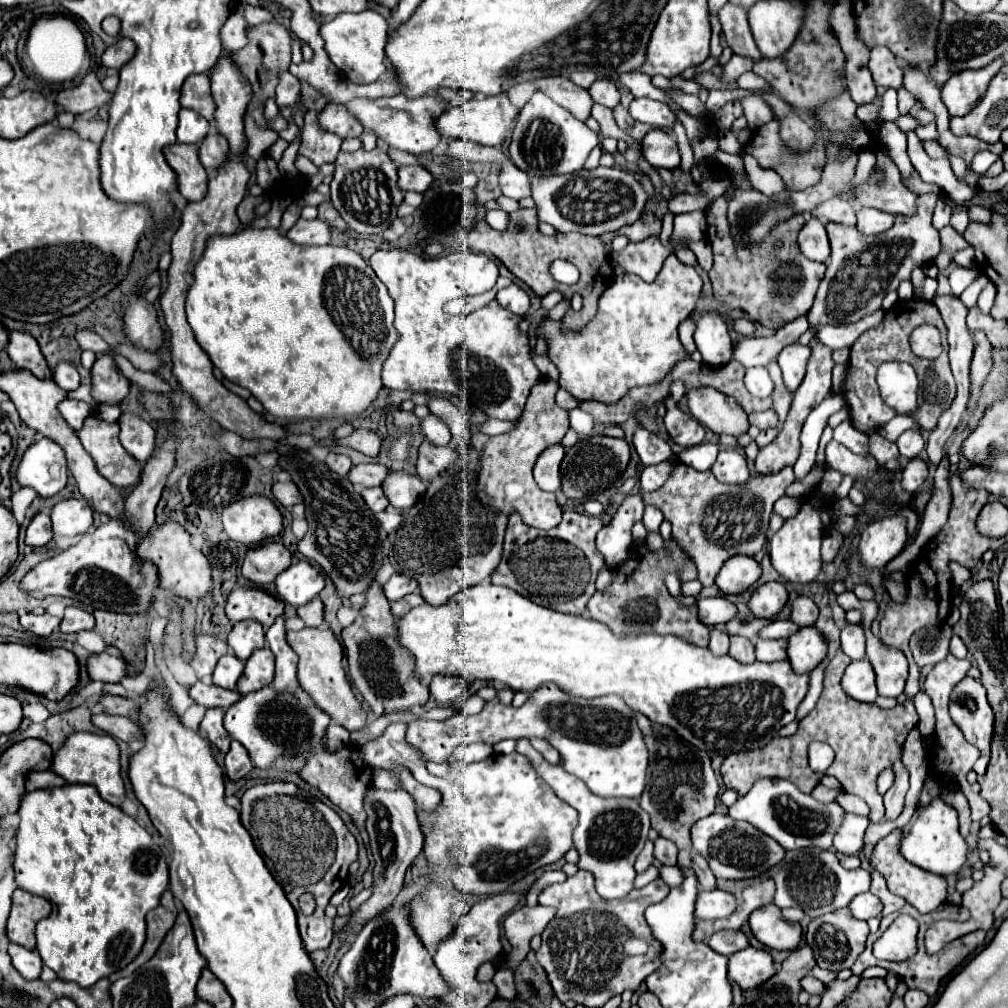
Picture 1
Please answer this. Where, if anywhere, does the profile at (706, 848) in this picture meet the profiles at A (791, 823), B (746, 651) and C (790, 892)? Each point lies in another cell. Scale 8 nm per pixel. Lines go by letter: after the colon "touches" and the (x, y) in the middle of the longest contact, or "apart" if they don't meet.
A: touches (759, 830)
B: apart
C: touches (782, 860)

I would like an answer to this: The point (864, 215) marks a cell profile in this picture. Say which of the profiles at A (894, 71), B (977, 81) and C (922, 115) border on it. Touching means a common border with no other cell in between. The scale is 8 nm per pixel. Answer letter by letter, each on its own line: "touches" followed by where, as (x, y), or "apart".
A: apart
B: apart
C: apart

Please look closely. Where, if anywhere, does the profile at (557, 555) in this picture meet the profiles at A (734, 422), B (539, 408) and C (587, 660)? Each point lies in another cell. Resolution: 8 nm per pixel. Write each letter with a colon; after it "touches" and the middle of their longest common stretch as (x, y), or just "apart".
A: apart
B: touches (525, 524)
C: touches (535, 602)

